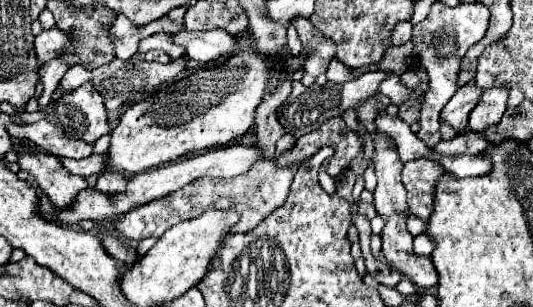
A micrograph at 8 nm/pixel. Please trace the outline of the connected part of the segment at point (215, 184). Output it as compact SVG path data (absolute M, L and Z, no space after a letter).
M257 161L255 165L251 165L251 169L247 173L243 173L239 177L231 177L231 179L201 177L199 181L193 181L191 185L185 185L183 189L169 193L163 199L155 199L139 209L133 209L133 211L121 215L115 223L111 223L109 231L125 241L139 243L147 237L161 237L171 225L181 223L185 219L195 219L205 211L235 209L241 219L235 223L235 229L231 229L231 235L247 233L253 227L257 227L265 215L269 215L273 209L277 209L285 203L295 171L297 171L297 167L279 169L273 161Z

